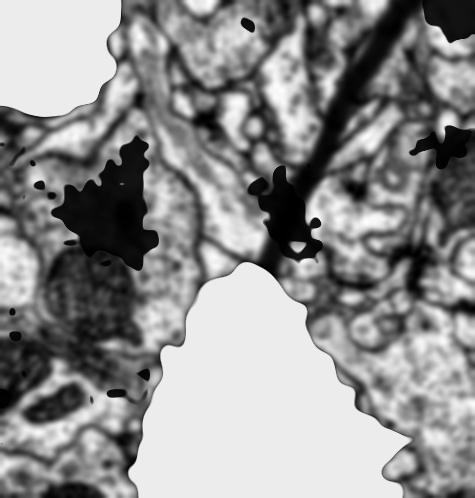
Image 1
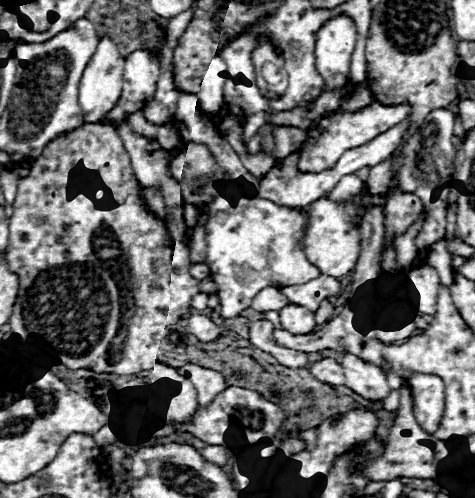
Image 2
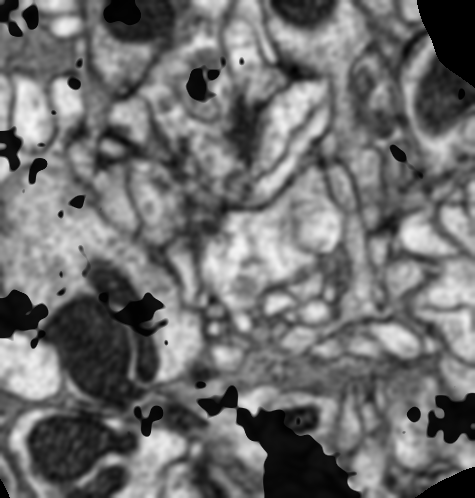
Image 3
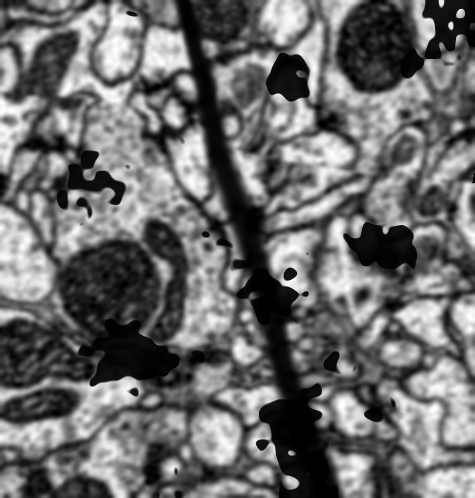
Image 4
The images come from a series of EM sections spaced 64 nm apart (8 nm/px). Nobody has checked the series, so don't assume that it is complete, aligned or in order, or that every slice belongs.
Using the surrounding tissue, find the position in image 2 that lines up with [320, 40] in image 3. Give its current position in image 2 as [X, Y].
[409, 75]

